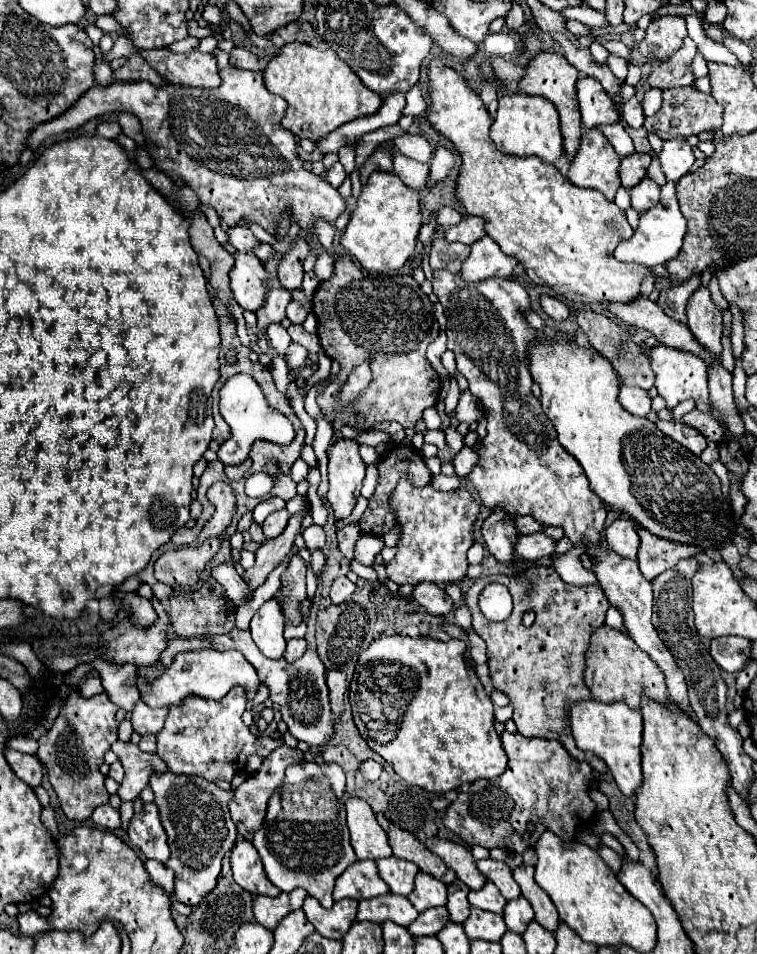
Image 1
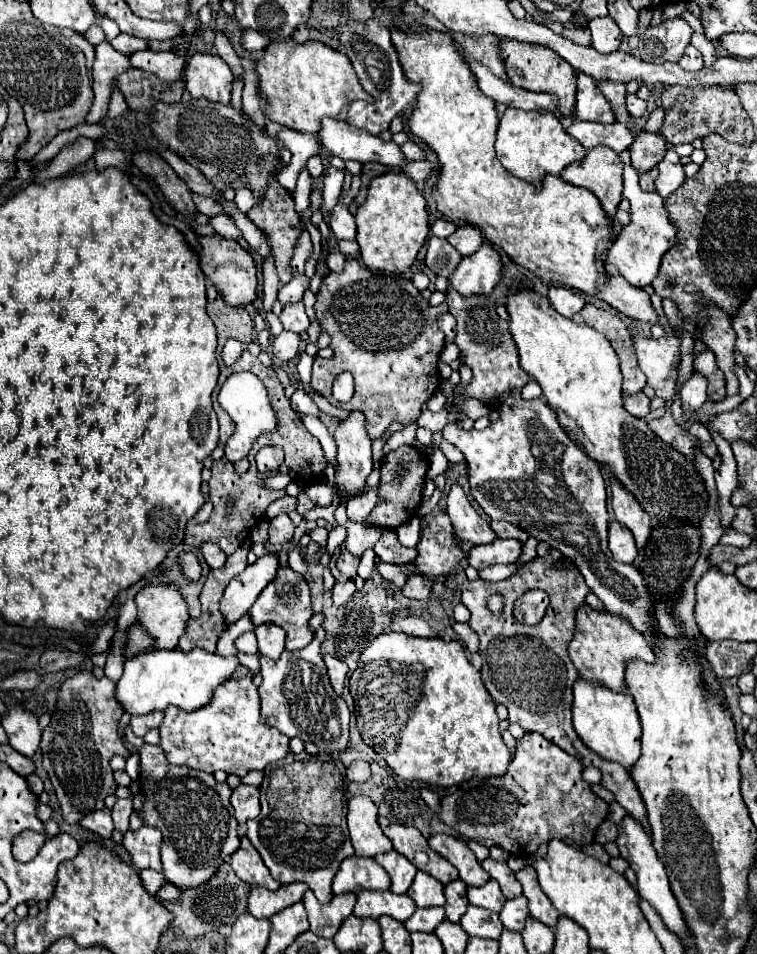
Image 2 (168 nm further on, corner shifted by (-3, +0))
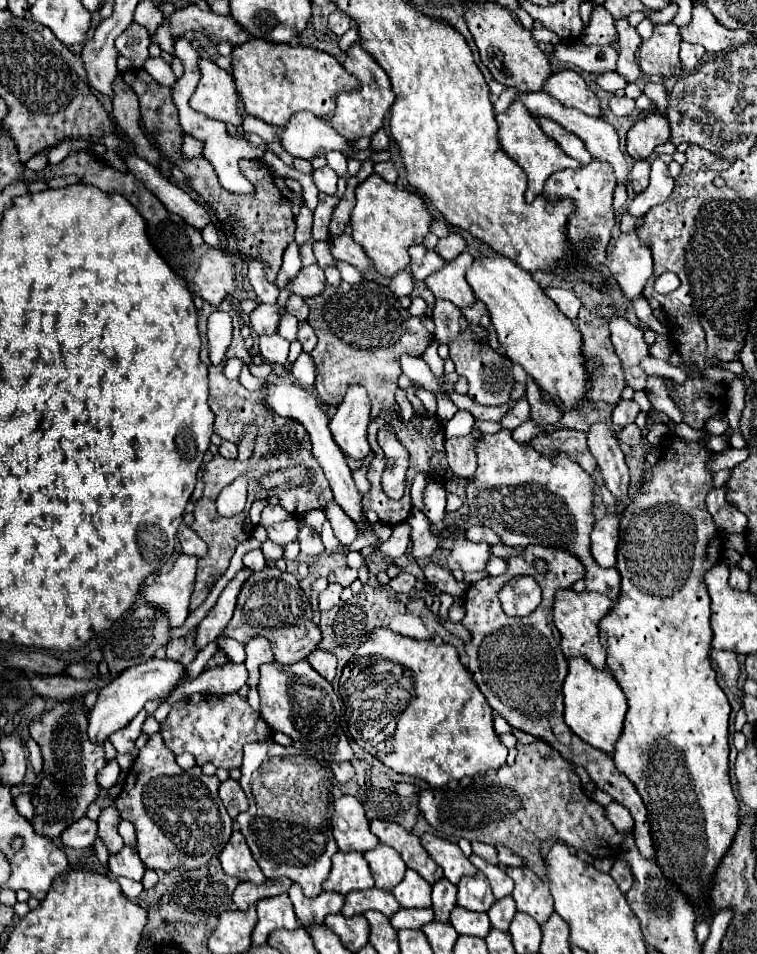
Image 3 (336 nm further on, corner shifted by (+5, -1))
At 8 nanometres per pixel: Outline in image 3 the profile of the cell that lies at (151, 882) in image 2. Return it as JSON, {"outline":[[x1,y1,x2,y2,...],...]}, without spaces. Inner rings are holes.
{"outline":[[118,877,116,881,118,881,118,885,120,885,124,897,128,897,130,901,136,901,138,895,142,893,142,889,144,889,142,883,136,883,136,881,130,881,130,879,124,879,124,877]]}

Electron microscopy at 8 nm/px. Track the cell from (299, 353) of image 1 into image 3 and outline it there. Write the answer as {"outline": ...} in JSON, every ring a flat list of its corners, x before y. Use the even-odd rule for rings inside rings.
{"outline":[[272,333,272,335,262,335,258,339,258,347,260,347,260,355,266,363,272,365,284,365,288,361,288,347,290,341,286,341,282,335]]}

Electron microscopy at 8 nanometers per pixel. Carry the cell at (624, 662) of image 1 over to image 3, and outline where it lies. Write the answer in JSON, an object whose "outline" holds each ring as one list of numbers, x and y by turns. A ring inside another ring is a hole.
{"outline":[[560,589,554,597,554,625,562,635,562,651,566,657,586,657,594,667,606,667,606,649,600,645,598,637,598,621,612,609,612,601,606,595,598,595,592,591,576,593,574,589]]}

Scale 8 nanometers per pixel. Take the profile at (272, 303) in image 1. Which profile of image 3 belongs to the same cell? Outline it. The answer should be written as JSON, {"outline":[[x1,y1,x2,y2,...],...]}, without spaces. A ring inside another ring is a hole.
{"outline":[[310,265,300,269,300,273,294,277,292,293,302,297,316,297,320,295,320,291,324,291,324,287,326,287,324,271,318,265]]}

